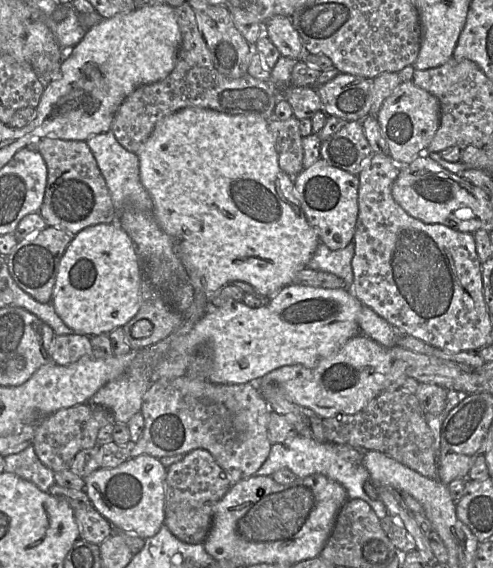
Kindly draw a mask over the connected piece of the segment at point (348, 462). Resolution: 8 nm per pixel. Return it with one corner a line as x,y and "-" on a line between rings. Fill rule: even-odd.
293,436
283,443
271,445
269,455
255,475
272,476
280,469
291,470
298,478
313,474
322,474
340,483
347,491
349,498
366,500
378,517
385,517
387,509
380,498
373,500
366,494
363,485
370,481
367,469
363,465
362,448
353,448
349,445
334,443
320,443
303,436

